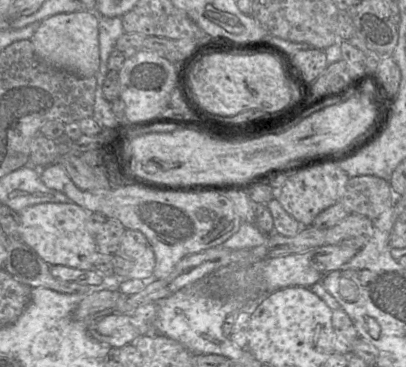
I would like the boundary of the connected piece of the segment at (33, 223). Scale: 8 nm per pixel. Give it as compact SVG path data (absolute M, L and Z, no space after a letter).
M39 203L19 213L19 237L50 266L94 269L97 245L88 229L88 212L75 203Z

